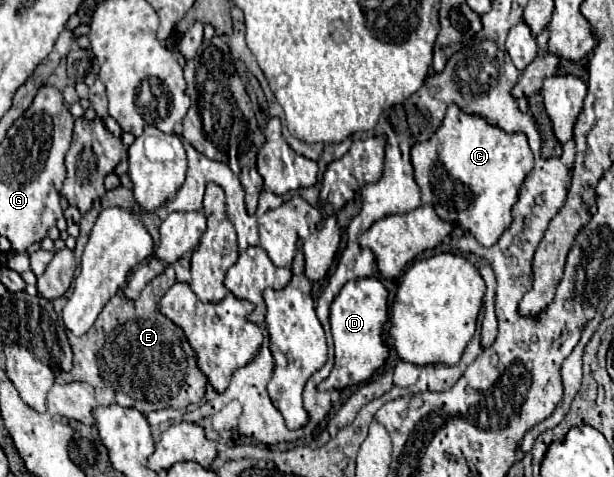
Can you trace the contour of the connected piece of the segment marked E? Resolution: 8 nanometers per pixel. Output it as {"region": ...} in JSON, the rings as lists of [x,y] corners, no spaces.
{"region":[[[168,266],[146,284],[136,300],[128,300],[122,290],[118,291],[84,336],[68,334],[74,352],[74,368],[68,374],[60,374],[56,382],[86,382],[94,386],[100,406],[120,404],[124,408],[136,408],[142,414],[166,406],[182,410],[190,404],[198,404],[204,398],[208,380],[200,372],[196,354],[182,328],[158,310],[158,300],[174,282],[174,268]]]}

